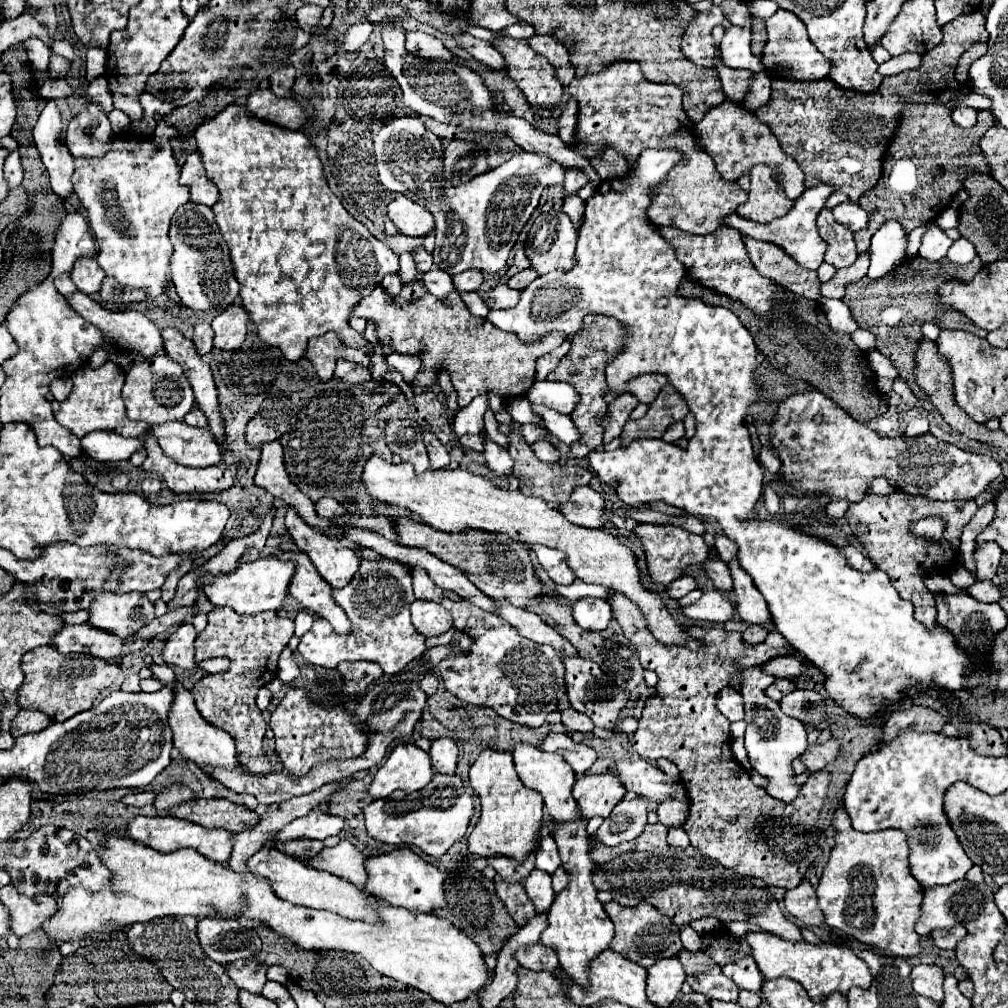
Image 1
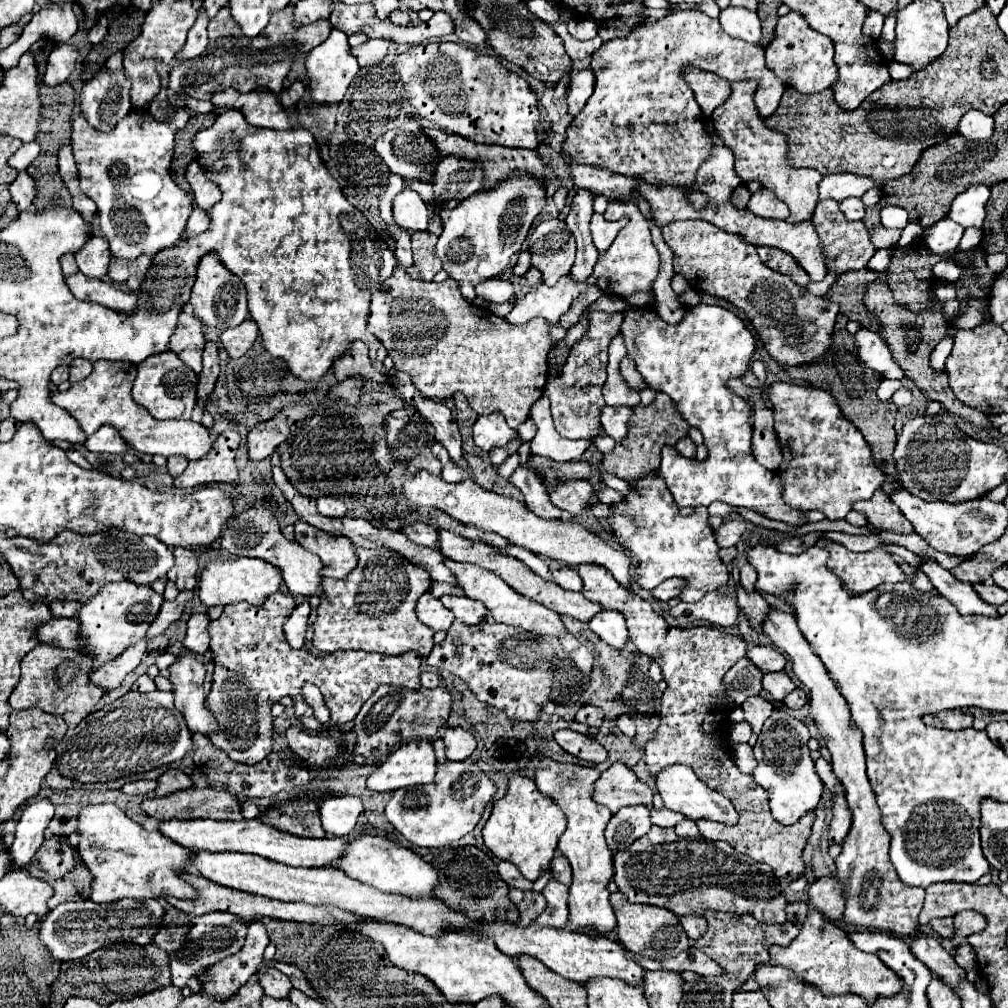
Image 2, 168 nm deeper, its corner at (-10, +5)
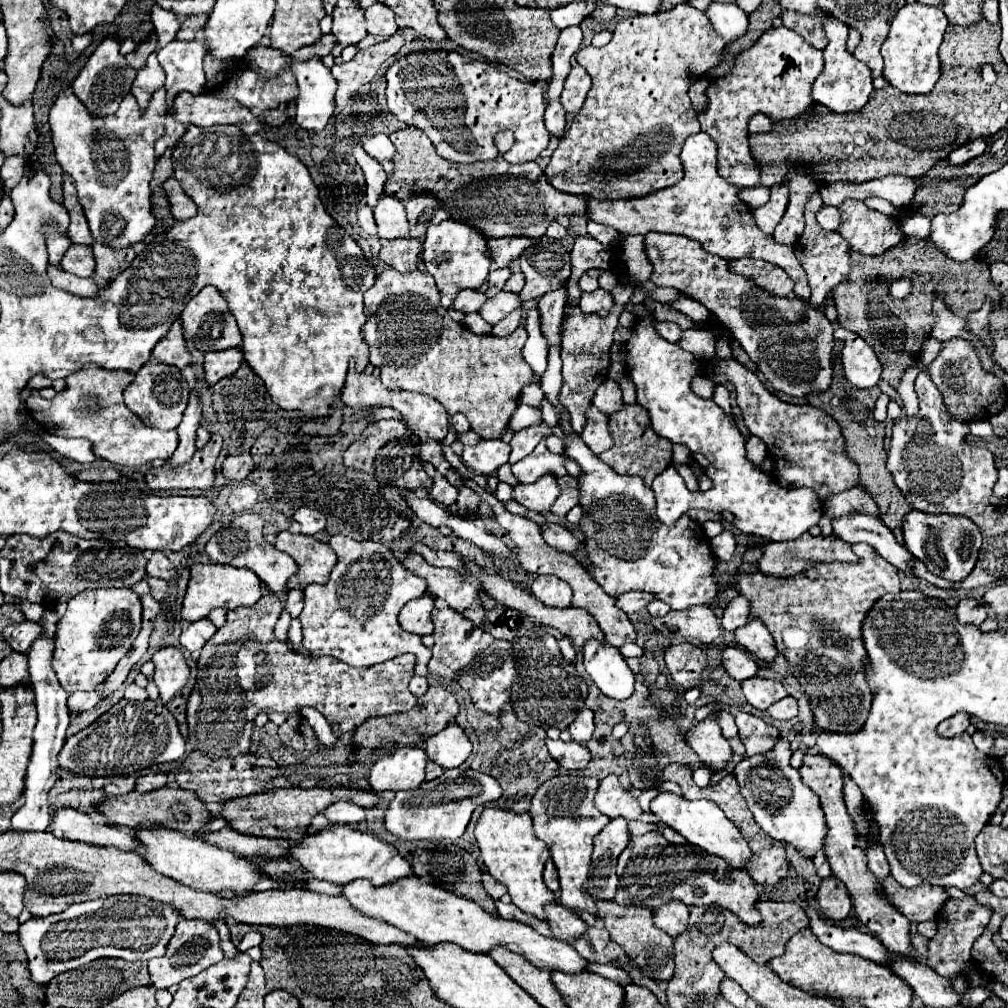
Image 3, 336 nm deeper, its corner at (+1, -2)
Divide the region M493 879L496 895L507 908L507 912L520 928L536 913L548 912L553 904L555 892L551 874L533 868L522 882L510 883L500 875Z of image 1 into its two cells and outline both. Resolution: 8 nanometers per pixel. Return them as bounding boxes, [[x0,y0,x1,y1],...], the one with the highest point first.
[[522,868,556,913],[493,875,536,928]]

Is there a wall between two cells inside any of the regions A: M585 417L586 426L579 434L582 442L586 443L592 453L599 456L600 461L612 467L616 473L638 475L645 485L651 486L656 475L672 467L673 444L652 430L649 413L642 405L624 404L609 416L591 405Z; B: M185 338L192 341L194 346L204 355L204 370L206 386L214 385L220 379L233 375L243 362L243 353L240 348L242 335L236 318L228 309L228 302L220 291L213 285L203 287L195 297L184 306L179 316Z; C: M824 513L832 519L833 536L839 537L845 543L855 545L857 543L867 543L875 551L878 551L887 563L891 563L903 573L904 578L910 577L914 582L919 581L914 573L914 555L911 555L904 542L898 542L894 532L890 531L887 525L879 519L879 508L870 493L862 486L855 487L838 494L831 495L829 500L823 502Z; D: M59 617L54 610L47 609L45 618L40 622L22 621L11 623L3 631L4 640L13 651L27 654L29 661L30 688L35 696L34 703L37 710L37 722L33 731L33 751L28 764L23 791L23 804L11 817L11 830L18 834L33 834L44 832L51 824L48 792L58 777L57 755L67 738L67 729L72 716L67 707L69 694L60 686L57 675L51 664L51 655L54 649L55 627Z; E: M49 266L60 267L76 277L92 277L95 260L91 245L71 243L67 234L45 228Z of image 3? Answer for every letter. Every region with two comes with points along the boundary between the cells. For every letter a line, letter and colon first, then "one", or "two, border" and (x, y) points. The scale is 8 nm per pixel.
A: two, border (609, 416), (608, 427), (612, 446), (603, 450), (598, 455)
B: two, border (239, 347), (229, 346), (222, 350), (209, 350), (204, 353)
C: two, border (878, 518), (871, 514), (853, 513), (833, 520)
D: two, border (39, 623), (42, 625), (44, 632), (31, 646), (27, 654)
E: two, border (71, 243), (61, 257), (60, 266)

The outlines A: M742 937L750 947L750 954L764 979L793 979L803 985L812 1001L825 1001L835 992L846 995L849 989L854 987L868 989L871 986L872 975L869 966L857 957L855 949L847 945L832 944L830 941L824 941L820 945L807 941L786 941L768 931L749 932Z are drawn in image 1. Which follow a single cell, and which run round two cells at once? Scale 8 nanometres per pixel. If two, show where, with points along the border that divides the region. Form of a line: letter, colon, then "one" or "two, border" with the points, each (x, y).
A: one

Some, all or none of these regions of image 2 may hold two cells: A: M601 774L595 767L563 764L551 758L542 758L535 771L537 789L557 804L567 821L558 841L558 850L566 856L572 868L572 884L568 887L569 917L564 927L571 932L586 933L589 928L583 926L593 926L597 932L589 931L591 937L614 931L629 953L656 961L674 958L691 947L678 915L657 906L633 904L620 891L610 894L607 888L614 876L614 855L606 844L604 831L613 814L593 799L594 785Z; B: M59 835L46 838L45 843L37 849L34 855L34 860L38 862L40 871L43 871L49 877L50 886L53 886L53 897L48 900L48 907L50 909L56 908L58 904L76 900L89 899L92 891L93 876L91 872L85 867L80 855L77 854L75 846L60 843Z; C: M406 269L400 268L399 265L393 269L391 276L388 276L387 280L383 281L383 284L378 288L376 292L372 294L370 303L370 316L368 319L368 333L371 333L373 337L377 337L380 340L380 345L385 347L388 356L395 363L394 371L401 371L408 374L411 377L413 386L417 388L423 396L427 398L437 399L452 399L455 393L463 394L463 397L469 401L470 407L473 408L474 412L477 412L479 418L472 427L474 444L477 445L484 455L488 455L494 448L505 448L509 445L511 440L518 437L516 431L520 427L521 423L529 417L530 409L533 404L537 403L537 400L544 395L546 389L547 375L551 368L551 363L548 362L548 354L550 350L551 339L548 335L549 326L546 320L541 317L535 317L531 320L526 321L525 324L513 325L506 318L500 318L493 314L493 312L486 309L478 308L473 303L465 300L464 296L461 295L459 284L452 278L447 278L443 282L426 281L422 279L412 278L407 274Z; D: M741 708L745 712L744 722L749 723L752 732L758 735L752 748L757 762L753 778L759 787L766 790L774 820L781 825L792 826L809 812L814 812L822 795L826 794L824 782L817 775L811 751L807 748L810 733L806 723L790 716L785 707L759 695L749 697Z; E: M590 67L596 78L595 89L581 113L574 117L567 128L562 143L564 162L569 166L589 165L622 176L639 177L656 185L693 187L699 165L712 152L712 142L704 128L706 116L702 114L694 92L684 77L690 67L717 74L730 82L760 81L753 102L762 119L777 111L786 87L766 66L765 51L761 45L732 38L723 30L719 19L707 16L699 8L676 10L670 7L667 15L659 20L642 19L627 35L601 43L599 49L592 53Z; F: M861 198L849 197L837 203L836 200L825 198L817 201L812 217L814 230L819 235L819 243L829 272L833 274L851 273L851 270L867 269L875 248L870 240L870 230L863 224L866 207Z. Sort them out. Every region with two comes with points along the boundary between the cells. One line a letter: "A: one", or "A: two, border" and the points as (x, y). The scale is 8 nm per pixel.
A: two, border (610, 894), (608, 902), (612, 907), (616, 920), (615, 931)
B: two, border (77, 854), (75, 856), (75, 865), (70, 871), (57, 878), (49, 879)
C: two, border (479, 416), (497, 411), (515, 431)
D: two, border (777, 705), (763, 722), (759, 735)
E: one
F: two, border (839, 203), (840, 212), (847, 219), (861, 221)

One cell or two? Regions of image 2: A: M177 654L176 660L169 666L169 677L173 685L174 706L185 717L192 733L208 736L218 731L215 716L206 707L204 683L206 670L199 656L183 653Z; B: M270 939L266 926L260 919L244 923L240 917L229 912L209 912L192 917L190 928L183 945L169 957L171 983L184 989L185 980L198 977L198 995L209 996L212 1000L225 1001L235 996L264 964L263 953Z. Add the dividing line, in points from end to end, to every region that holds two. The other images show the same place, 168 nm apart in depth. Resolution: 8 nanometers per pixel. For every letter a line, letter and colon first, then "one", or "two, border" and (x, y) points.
A: one
B: two, border (248, 923), (246, 936), (241, 947), (231, 955), (204, 969), (197, 976)

